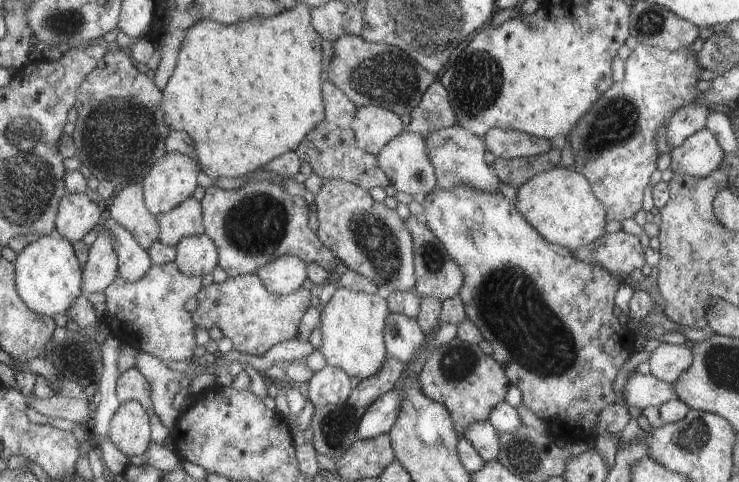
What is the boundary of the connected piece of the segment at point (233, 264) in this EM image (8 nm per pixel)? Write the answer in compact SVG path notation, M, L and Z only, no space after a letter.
M274 173L272 182L268 180L252 180L238 189L223 190L214 186L206 188L205 195L201 200L203 205L203 221L205 233L211 237L219 249L219 265L224 269L228 277L234 277L241 274L254 274L258 272L258 268L262 268L264 264L290 254L299 256L300 260L304 260L306 264L314 262L318 266L322 266L326 272L334 272L334 266L341 263L336 254L332 250L328 250L310 228L308 228L308 216L310 203L306 202L303 197L295 197L288 194L282 188L282 178L290 178L291 176L280 176Z

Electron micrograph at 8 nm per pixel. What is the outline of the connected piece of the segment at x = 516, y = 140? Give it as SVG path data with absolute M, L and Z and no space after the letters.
M491 128L483 136L487 150L495 158L518 158L518 156L536 156L544 154L552 148L555 141L538 138L518 130Z

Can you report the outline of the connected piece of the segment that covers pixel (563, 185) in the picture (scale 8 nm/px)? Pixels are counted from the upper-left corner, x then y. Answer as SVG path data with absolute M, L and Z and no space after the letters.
M550 168L524 182L516 193L516 208L552 244L574 251L594 243L605 234L607 209L592 192L591 181L576 170Z

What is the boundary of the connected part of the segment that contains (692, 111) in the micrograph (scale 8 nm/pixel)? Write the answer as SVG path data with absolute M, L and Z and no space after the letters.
M690 103L680 107L671 116L666 128L666 142L673 147L680 146L689 136L706 127L708 114L708 106Z

